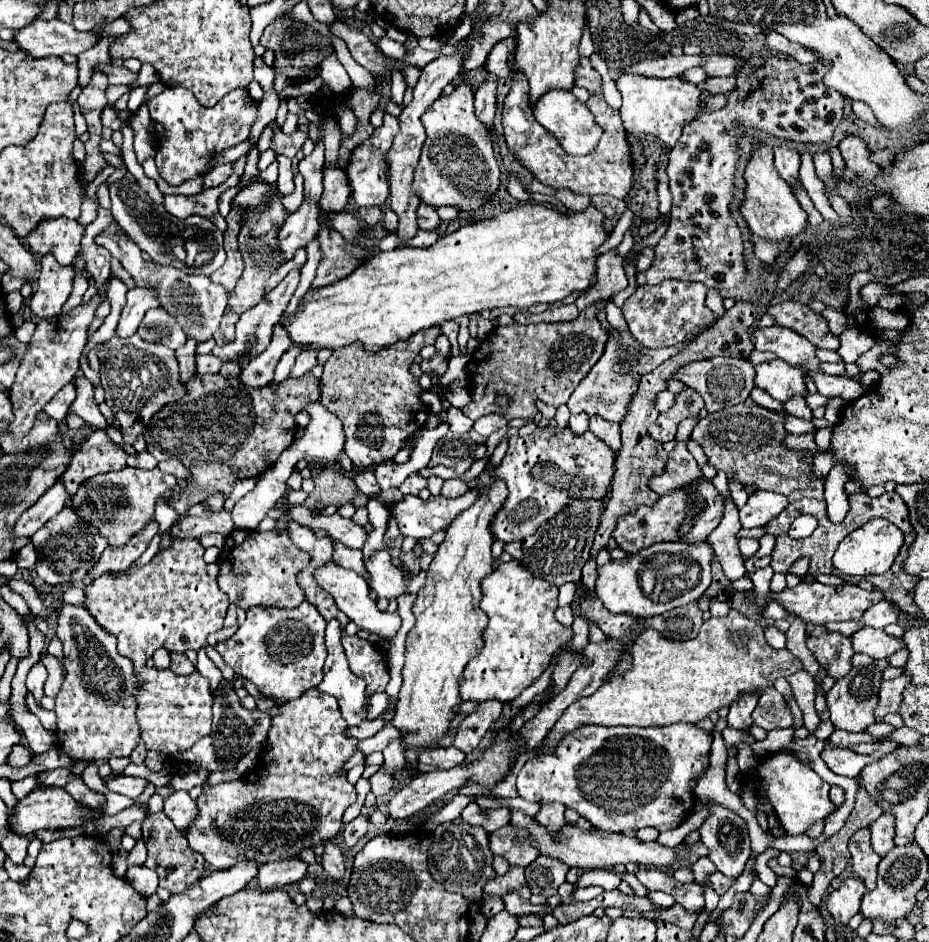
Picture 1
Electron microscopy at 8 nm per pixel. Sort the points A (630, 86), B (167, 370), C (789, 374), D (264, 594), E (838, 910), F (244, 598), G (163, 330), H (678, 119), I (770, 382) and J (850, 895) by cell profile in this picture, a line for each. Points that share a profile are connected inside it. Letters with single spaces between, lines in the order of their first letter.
A H
B
C I
D F
E J
G

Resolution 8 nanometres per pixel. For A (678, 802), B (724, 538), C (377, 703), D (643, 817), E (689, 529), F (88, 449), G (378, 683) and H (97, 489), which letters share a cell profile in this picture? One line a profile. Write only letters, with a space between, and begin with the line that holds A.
A D
B
C
E
F
G
H

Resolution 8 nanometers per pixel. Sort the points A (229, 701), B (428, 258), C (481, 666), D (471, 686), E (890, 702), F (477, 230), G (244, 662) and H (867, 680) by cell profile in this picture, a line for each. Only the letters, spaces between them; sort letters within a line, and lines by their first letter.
A
B F
C D
E
G
H

